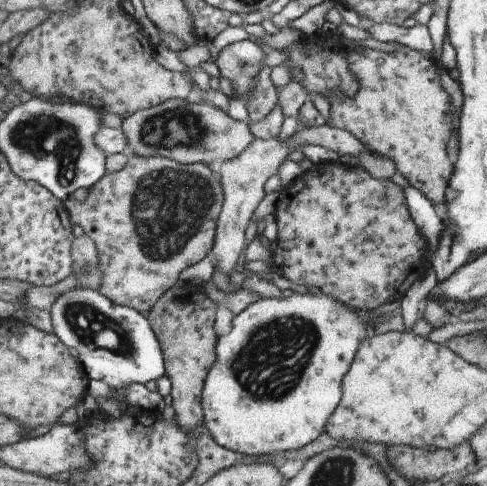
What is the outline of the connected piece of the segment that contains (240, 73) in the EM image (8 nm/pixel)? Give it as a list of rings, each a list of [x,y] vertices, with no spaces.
[[[243,39],[222,48],[216,58],[216,66],[220,71],[220,79],[231,80],[235,86],[235,96],[231,98],[229,116],[235,120],[250,121],[247,98],[251,94],[253,78],[264,68],[261,62],[268,53],[266,46],[253,39]]]

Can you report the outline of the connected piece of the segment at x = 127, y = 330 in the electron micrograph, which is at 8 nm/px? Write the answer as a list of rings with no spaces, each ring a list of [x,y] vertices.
[[[75,288],[71,292],[61,294],[55,299],[51,308],[55,333],[69,348],[75,348],[85,364],[91,380],[101,380],[111,388],[109,399],[115,400],[120,394],[120,388],[127,388],[129,384],[147,384],[151,380],[161,380],[167,375],[164,352],[157,332],[155,332],[151,319],[145,318],[137,309],[128,306],[117,306],[113,300],[103,296],[100,290],[93,288]]]

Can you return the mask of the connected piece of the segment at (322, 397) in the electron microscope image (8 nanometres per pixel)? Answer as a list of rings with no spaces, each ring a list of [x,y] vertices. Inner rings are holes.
[[[293,293],[289,297],[282,298],[264,298],[249,305],[242,310],[232,320],[232,327],[228,334],[218,338],[216,344],[216,361],[213,368],[209,371],[205,381],[203,402],[205,426],[213,438],[229,450],[245,454],[246,456],[259,456],[268,454],[277,454],[283,451],[294,450],[313,442],[317,436],[324,430],[325,423],[331,418],[332,412],[339,406],[341,398],[341,380],[349,370],[352,364],[353,356],[360,348],[361,340],[366,338],[367,328],[375,324],[377,318],[371,318],[368,310],[357,310],[347,308],[339,300],[329,298],[327,294],[297,294]]]

